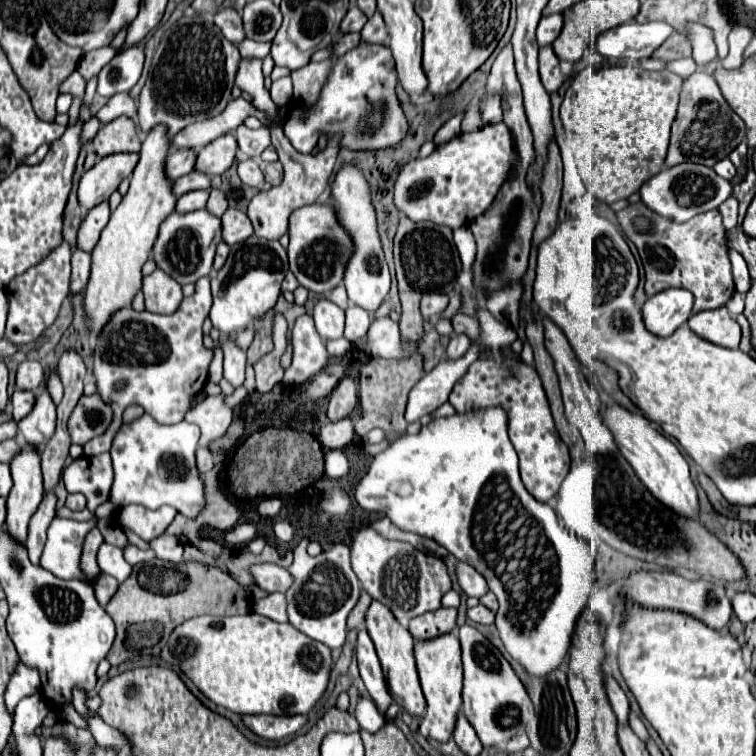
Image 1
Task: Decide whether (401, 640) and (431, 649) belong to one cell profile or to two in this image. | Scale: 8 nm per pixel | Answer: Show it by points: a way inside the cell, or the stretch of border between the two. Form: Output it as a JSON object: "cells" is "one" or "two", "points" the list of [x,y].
{"cells":"two","points":[[415,639],[413,647],[414,658],[416,661],[416,668],[418,669],[419,681],[425,696],[425,703],[427,703],[426,713],[421,718]]}

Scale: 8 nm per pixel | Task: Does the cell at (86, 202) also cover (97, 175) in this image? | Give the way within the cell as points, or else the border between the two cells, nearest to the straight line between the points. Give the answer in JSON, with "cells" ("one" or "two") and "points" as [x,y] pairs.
{"cells":"one","points":[[90,187]]}

